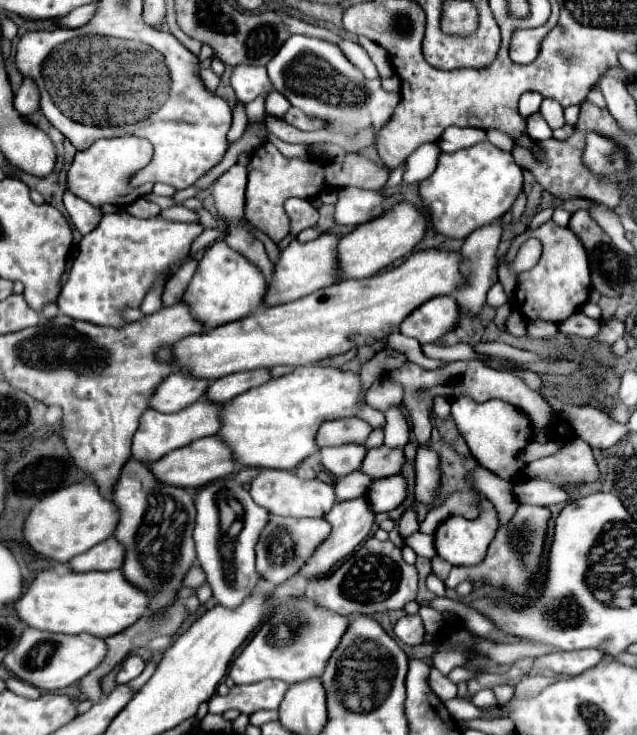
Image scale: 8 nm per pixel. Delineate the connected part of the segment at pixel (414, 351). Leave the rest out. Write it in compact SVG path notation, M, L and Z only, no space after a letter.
M391 332L391 336L387 336L387 348L405 354L409 362L415 362L415 364L419 364L423 368L439 368L439 366L443 366L443 362L427 358L423 354L419 342L415 342L413 338L407 338L407 336L399 334L399 332Z

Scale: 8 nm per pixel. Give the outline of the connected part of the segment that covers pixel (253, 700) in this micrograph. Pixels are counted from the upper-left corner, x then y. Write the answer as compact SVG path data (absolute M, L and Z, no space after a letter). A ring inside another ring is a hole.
M261 680L257 684L233 686L227 696L213 694L209 704L209 714L223 714L229 708L237 708L239 712L253 714L261 708L275 710L283 700L287 684L281 680Z

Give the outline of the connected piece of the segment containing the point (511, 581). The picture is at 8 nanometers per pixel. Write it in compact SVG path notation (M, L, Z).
M519 504L511 520L507 524L499 524L495 538L491 540L491 548L485 558L485 564L479 564L473 570L459 570L459 572L453 570L445 582L447 588L455 588L463 580L469 580L469 582L483 580L489 586L509 590L513 596L527 596L527 592L531 590L533 578L541 568L541 556L543 556L549 518L551 518L551 512L545 506Z

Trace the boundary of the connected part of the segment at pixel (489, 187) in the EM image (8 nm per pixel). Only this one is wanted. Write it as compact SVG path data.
M479 142L471 148L463 148L453 154L441 154L435 172L419 182L419 198L429 214L429 222L435 228L435 232L447 238L467 238L469 232L473 232L473 228L479 228L489 220L499 220L513 206L521 186L523 186L523 170L521 166L515 164L513 156L489 142Z

